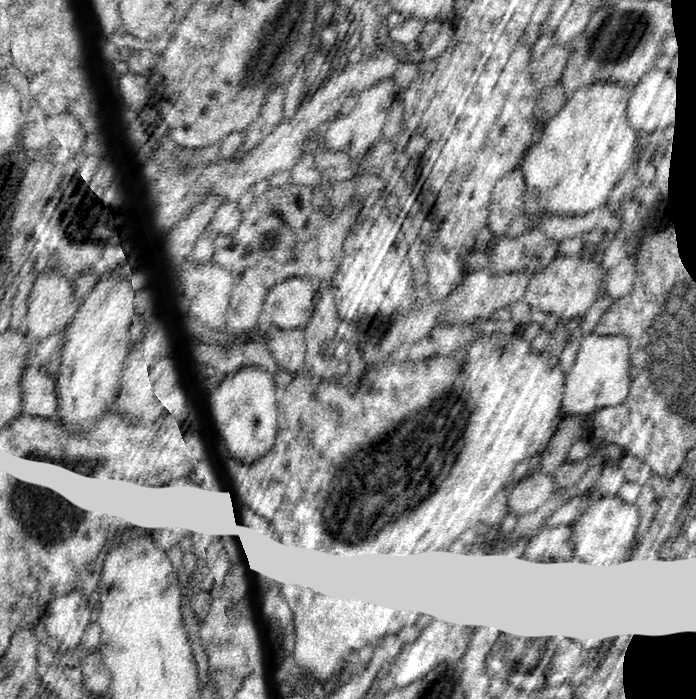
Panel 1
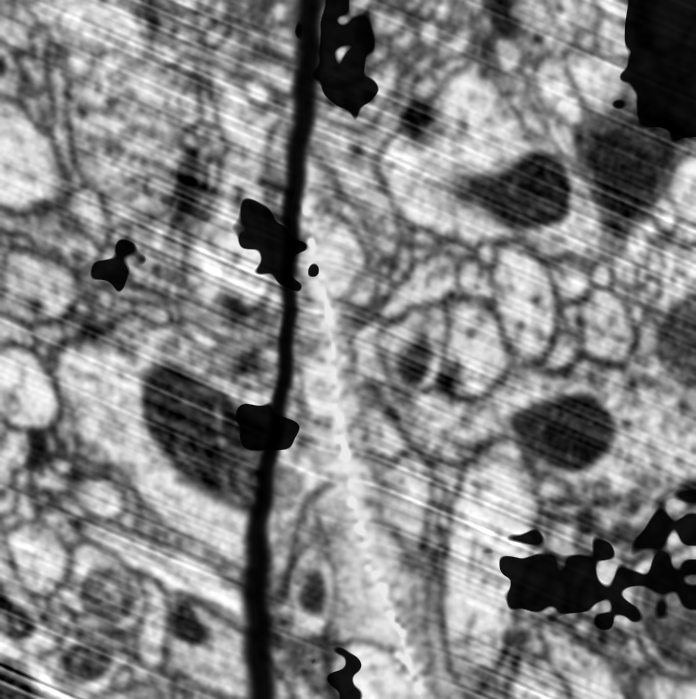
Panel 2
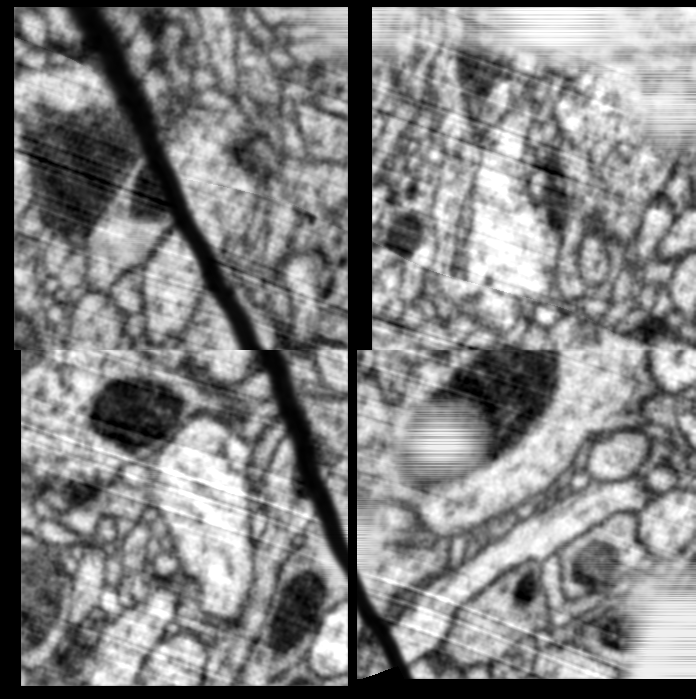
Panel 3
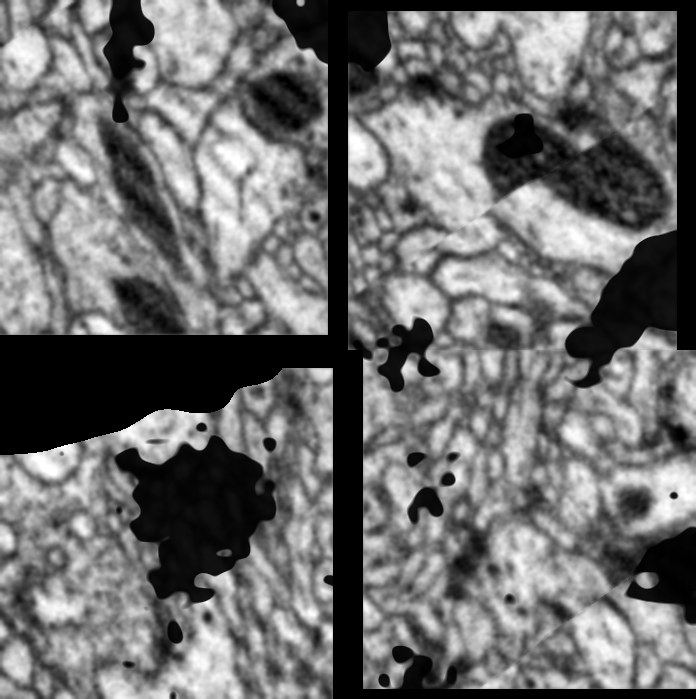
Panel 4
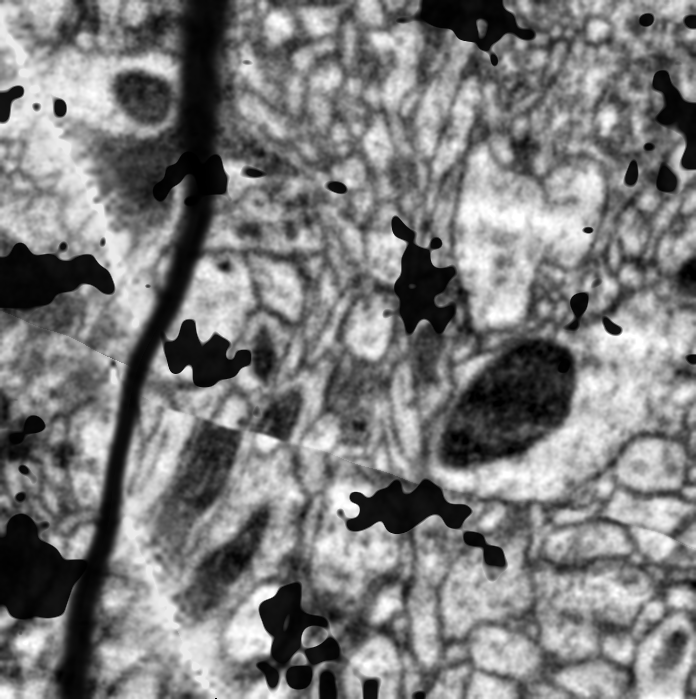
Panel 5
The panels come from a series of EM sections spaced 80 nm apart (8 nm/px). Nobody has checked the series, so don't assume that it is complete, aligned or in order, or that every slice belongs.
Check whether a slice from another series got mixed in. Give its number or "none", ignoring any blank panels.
none

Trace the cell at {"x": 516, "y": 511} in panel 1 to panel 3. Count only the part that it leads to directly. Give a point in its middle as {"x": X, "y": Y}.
{"x": 617, "y": 456}

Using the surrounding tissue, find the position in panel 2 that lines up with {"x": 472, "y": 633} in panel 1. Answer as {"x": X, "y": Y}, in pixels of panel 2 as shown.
{"x": 160, "y": 571}

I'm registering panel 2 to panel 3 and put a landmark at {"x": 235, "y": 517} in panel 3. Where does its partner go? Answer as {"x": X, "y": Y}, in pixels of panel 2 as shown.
{"x": 467, "y": 534}

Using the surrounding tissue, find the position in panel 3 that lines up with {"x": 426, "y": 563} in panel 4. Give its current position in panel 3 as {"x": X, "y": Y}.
{"x": 297, "y": 166}

